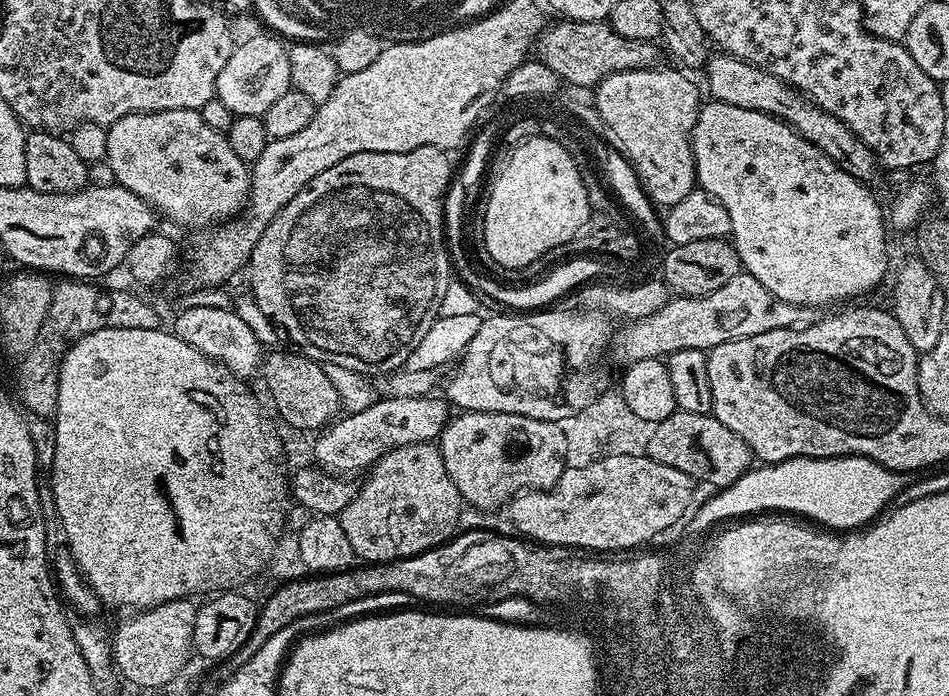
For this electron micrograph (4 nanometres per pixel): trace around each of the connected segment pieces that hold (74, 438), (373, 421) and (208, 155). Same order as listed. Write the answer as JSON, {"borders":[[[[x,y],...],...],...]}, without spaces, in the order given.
{"borders":[[[[99,326],[92,333],[86,333],[82,337],[73,339],[67,345],[66,351],[63,353],[60,361],[60,385],[58,386],[57,408],[54,415],[57,432],[57,449],[54,452],[53,464],[50,467],[50,479],[53,486],[52,498],[57,506],[58,518],[62,520],[62,526],[68,535],[67,545],[73,554],[73,560],[89,587],[96,592],[98,599],[100,599],[104,606],[107,606],[109,609],[112,607],[132,608],[128,610],[143,610],[158,606],[162,602],[170,602],[171,600],[197,598],[196,596],[200,595],[200,597],[203,597],[205,594],[219,594],[229,590],[236,590],[244,586],[240,584],[254,579],[264,567],[265,569],[269,567],[276,541],[285,530],[284,515],[286,503],[284,504],[284,499],[287,501],[290,496],[290,476],[287,471],[284,473],[284,444],[280,441],[279,434],[272,429],[271,422],[260,413],[260,408],[256,405],[256,400],[252,397],[251,390],[244,384],[247,383],[241,377],[235,376],[226,366],[222,366],[216,360],[210,359],[206,354],[194,350],[194,346],[182,342],[182,338],[178,338],[175,332],[165,330],[163,327],[158,329],[116,329]]],[[[433,394],[418,398],[376,398],[361,412],[353,412],[345,415],[345,420],[337,419],[329,423],[319,433],[321,436],[312,448],[313,454],[316,455],[315,463],[324,471],[344,478],[352,474],[348,472],[363,473],[371,469],[372,465],[390,450],[435,441],[450,419],[447,399],[440,397],[439,400],[438,396]]],[[[195,108],[162,110],[161,112],[131,112],[122,118],[118,118],[118,122],[107,125],[104,133],[102,156],[105,161],[108,159],[108,168],[112,171],[111,179],[115,183],[122,185],[126,190],[130,190],[134,194],[138,194],[138,198],[146,201],[163,219],[165,216],[166,219],[173,220],[176,224],[185,224],[188,230],[203,230],[213,224],[231,220],[233,216],[241,215],[242,209],[250,199],[248,191],[252,185],[252,178],[249,165],[245,164],[242,158],[238,158],[238,154],[234,154],[234,149],[230,146],[227,135],[206,126],[206,122],[202,122],[202,114]]]]}

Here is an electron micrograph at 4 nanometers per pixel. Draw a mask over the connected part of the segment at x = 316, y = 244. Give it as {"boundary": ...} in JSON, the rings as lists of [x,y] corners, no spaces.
{"boundary":[[[422,146],[418,150],[410,150],[402,154],[378,154],[377,152],[367,152],[366,154],[350,154],[350,158],[342,158],[342,162],[338,162],[334,166],[330,166],[330,170],[322,170],[322,174],[318,174],[318,178],[311,180],[305,188],[294,198],[290,198],[290,202],[286,202],[286,206],[277,216],[270,222],[270,226],[266,226],[266,230],[262,234],[262,238],[258,238],[258,246],[254,246],[251,258],[248,259],[246,265],[246,273],[248,272],[248,284],[252,287],[252,296],[256,299],[256,308],[273,324],[276,328],[281,328],[288,335],[288,340],[293,344],[295,351],[301,356],[307,356],[308,359],[316,361],[317,364],[333,363],[336,366],[345,367],[346,370],[354,371],[360,376],[367,378],[375,378],[383,376],[385,372],[395,372],[403,369],[410,358],[410,354],[414,353],[414,348],[418,346],[425,337],[426,332],[435,324],[437,317],[440,316],[440,307],[442,306],[442,294],[446,294],[446,286],[454,279],[453,263],[450,259],[448,246],[445,239],[444,224],[444,201],[448,192],[450,183],[454,179],[454,166],[448,161],[449,153],[442,148],[434,146]]]}

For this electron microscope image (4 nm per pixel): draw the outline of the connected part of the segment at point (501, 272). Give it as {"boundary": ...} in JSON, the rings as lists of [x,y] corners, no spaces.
{"boundary":[[[588,171],[584,172],[584,185],[588,191],[588,201],[592,207],[592,214],[588,217],[588,223],[580,235],[575,236],[570,242],[542,254],[534,262],[530,262],[525,268],[501,268],[492,266],[487,270],[487,276],[492,280],[493,285],[501,284],[507,288],[525,288],[547,276],[552,269],[573,258],[584,258],[589,254],[600,254],[605,252],[608,256],[617,256],[620,260],[632,260],[640,252],[640,240],[637,229],[630,225],[629,217],[618,207],[617,201],[610,195],[609,189],[600,184]]]}

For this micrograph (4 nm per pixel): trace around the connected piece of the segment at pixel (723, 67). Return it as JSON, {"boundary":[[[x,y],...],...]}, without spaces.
{"boundary":[[[727,54],[709,55],[707,72],[712,100],[720,100],[730,106],[742,106],[742,110],[758,110],[770,114],[786,122],[802,138],[818,146],[818,150],[825,152],[835,164],[842,166],[842,170],[846,170],[854,178],[865,182],[872,182],[875,178],[878,165],[873,152],[841,120],[834,118],[834,114],[826,114],[815,102],[809,102],[804,93],[793,88],[791,84],[758,66],[740,60],[737,56]]]}

